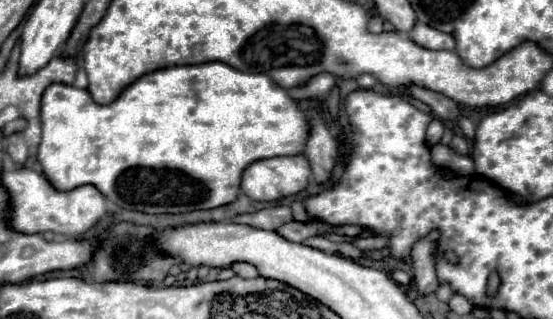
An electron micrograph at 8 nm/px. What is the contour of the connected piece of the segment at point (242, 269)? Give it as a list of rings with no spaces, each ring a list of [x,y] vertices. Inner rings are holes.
[[[233,263],[231,269],[233,269],[239,277],[243,277],[243,279],[253,279],[253,277],[257,277],[257,269],[255,269],[251,263]]]

